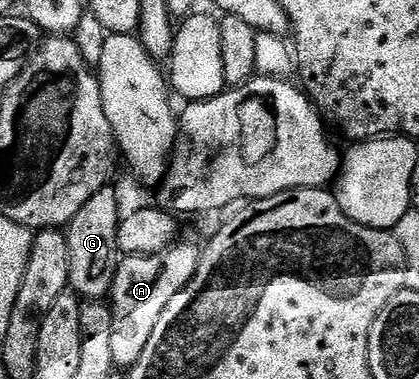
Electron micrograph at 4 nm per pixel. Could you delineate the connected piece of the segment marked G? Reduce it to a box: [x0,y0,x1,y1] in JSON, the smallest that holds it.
[65,185,121,301]

